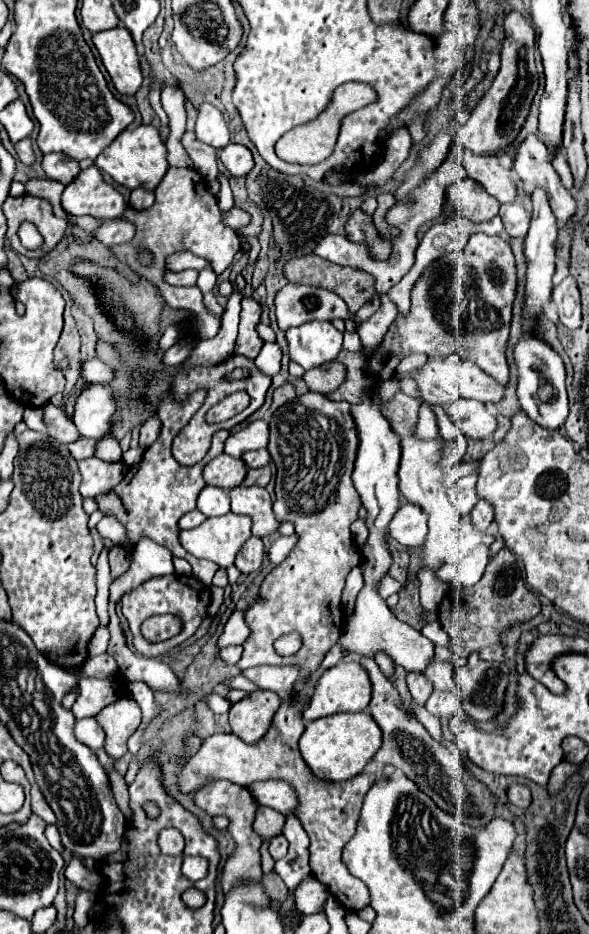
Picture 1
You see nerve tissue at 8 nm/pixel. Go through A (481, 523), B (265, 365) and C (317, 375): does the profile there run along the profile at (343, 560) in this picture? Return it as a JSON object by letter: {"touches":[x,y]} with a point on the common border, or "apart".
{"A":"apart","B":"apart","C":{"touches":[317,392]}}

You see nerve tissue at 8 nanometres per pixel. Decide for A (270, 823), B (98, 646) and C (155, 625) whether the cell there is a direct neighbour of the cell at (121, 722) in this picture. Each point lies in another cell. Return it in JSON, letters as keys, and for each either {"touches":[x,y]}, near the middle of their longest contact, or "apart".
{"A":"apart","B":"apart","C":"apart"}

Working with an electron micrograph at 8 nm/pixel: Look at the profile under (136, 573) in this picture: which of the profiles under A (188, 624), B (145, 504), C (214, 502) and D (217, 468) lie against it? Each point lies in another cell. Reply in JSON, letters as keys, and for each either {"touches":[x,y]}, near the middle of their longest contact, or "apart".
{"A":{"touches":[146,580]},"B":{"touches":[157,544]},"C":"apart","D":"apart"}

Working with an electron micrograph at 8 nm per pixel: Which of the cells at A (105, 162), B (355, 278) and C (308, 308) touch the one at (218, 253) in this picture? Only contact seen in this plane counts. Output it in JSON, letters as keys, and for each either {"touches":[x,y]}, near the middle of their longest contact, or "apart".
{"A":{"touches":[162,178]},"B":"apart","C":"apart"}

